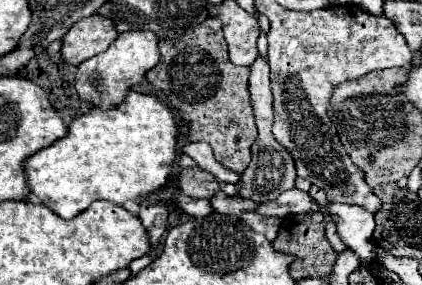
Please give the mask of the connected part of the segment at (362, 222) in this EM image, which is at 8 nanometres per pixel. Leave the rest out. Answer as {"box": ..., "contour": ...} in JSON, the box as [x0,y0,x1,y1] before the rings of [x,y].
{"box":[327,203,373,263],"contour":[[[327,203],[329,205],[329,215],[337,225],[337,233],[341,241],[351,249],[361,263],[371,263],[373,259],[373,213],[367,209],[355,207],[355,205],[343,205],[343,203]]]}

